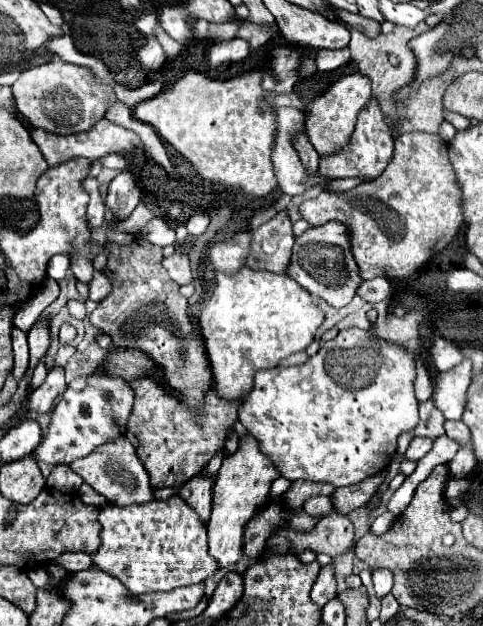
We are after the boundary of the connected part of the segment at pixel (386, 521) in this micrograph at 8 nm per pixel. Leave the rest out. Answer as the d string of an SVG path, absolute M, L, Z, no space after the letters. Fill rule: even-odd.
M387 511L387 513L383 513L383 515L379 515L373 523L371 523L371 533L373 535L383 535L389 527L391 527L391 523L393 523L393 515Z

